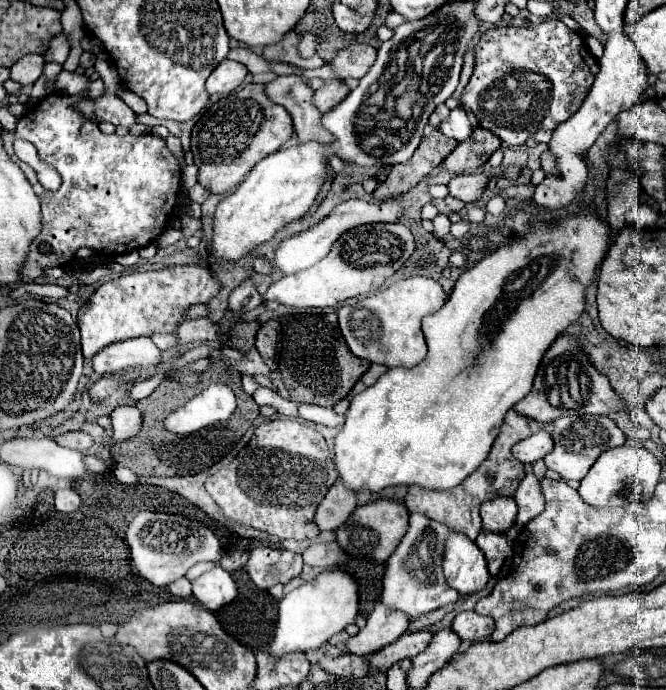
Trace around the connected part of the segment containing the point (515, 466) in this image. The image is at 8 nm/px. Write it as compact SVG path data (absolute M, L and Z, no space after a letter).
M510 410L504 418L504 424L500 426L500 434L494 440L488 458L478 466L478 470L474 470L474 474L470 474L460 486L456 486L452 490L442 490L442 492L426 490L420 486L410 486L408 494L404 498L406 508L410 512L420 512L436 522L442 522L450 530L466 534L470 540L476 540L476 536L482 532L482 522L480 522L480 514L478 514L480 506L496 496L514 496L514 492L520 484L520 478L524 476L524 464L512 456L512 446L542 428L544 428L544 424L524 418L520 414L514 414L514 410Z

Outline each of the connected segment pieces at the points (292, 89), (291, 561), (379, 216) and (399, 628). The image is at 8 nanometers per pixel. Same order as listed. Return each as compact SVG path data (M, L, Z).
M276 76L264 84L266 96L284 106L292 114L298 140L318 140L330 142L330 134L320 126L320 112L312 104L312 90L300 76Z
M256 548L244 568L260 590L270 590L274 584L288 584L302 574L302 556L288 550Z
M348 200L348 202L342 202L338 204L326 218L322 218L318 224L310 226L308 230L304 232L298 232L286 240L282 240L274 252L274 268L278 272L282 272L284 276L288 274L294 274L298 270L304 270L304 268L310 268L314 266L318 260L322 260L332 244L336 242L336 238L350 230L350 228L356 228L360 224L370 224L370 222L396 222L398 218L402 216L402 206L398 206L396 202L392 200L386 200L386 202L380 202L380 204L370 204L370 202L362 202L362 200Z
M376 602L366 620L366 626L356 636L352 636L346 646L356 656L368 656L382 646L398 640L406 632L408 624L410 618L406 618L402 610L390 610L388 606L382 606L382 602Z

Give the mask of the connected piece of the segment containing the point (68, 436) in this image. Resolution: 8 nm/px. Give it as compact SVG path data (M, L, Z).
M66 432L66 434L60 434L54 438L60 446L66 446L66 448L74 448L74 450L82 450L82 452L88 452L94 444L92 436L88 436L86 432Z

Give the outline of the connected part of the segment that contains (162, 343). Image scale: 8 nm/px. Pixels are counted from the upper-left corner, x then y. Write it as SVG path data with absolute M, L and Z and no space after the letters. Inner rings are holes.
M154 334L154 336L150 336L150 338L152 338L152 342L154 342L160 350L174 348L174 344L176 344L174 336L170 336L170 334Z

